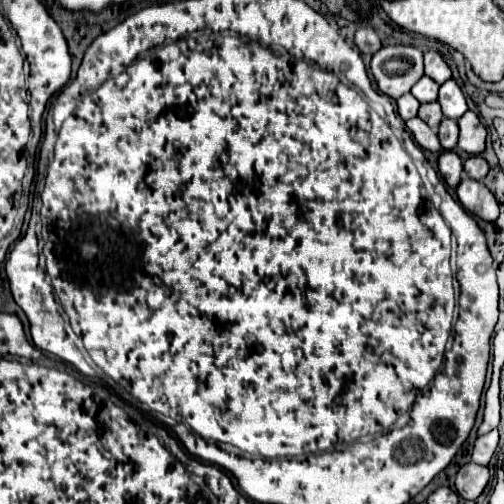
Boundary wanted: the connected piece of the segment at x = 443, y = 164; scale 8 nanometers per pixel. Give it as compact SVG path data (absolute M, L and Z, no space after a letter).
M442 152L438 158L438 170L444 182L450 190L456 190L456 186L462 180L462 160L456 152Z

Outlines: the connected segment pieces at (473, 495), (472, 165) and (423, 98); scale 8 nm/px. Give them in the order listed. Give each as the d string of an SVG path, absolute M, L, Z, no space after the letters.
M468 462L456 474L456 492L466 500L476 500L484 492L488 480L490 472L486 466Z
M470 156L464 162L464 176L468 176L468 178L484 180L488 172L490 172L490 166L488 166L488 162L482 156Z
M422 76L422 78L414 84L412 94L416 96L416 100L418 100L418 102L426 104L426 102L432 102L432 100L436 100L436 98L438 98L438 88L440 88L440 86L438 86L432 78Z

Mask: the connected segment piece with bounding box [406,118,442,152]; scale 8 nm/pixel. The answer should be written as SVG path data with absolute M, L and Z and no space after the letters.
M420 118L408 120L408 122L406 122L406 128L414 134L416 142L418 142L422 148L426 148L426 150L430 150L430 152L440 152L440 150L442 150L440 140L438 140L438 134L432 132L430 126L428 126L426 122L422 122Z

